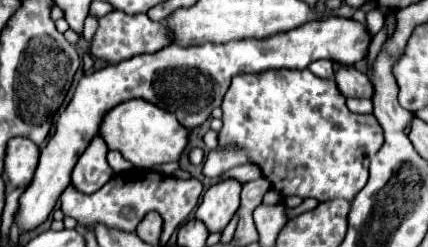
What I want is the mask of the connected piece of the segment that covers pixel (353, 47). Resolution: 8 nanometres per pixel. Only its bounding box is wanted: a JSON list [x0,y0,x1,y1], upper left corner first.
[16,17,372,231]

